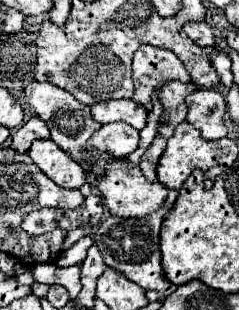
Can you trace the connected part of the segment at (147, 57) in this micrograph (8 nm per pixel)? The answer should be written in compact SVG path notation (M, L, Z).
M144 45L134 53L132 69L134 69L132 81L136 87L132 99L136 103L142 103L148 111L152 111L150 95L154 87L172 79L190 81L188 71L172 51L164 51L152 45Z

